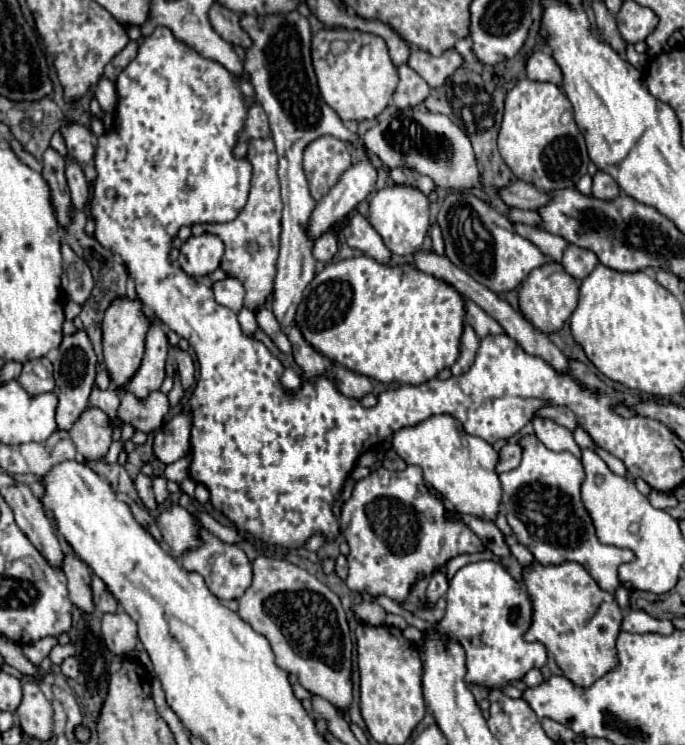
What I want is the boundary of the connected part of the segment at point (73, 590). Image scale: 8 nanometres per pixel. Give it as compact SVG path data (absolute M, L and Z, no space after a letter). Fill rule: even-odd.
M61 542L63 552L65 552L65 562L63 562L63 572L69 580L69 600L75 604L81 612L93 614L95 604L93 604L93 594L91 594L91 570L87 564L83 564L71 550L67 542Z

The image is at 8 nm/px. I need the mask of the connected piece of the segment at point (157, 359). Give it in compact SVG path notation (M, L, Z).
M153 318L151 328L147 332L147 344L145 344L145 356L137 370L137 374L129 382L129 390L137 398L145 398L149 392L159 390L165 380L165 362L169 352L169 340L167 334L157 318Z

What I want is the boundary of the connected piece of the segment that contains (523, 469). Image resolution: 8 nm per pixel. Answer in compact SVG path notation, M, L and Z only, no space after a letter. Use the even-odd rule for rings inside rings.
M535 436L521 438L523 460L519 468L499 474L503 486L503 512L517 540L527 546L535 560L543 566L563 562L581 564L599 584L601 590L615 594L621 586L619 566L633 562L635 554L627 548L603 546L595 536L593 520L581 500L581 484L585 480L583 464L571 452L553 452Z

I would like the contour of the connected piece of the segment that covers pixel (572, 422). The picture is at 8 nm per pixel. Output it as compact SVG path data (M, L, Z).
M547 406L547 408L541 408L537 414L545 416L545 418L553 418L557 424L569 428L571 432L575 432L575 428L579 426L575 414L569 408L563 408L563 406Z

